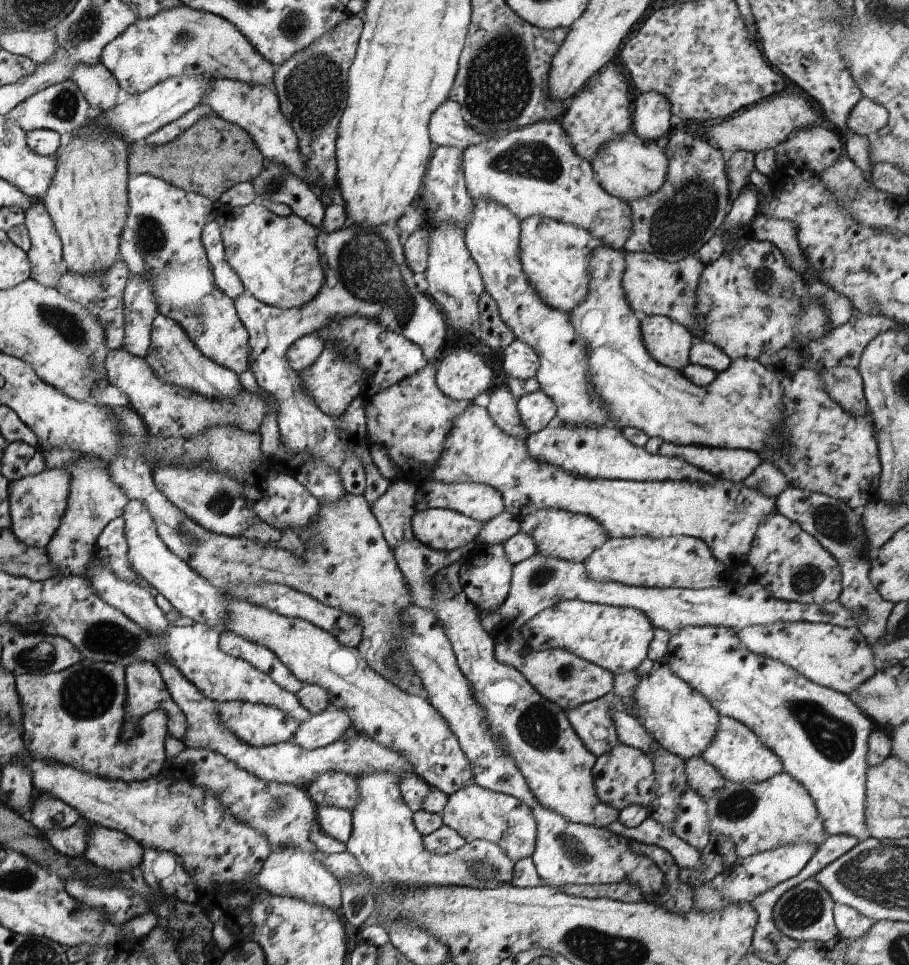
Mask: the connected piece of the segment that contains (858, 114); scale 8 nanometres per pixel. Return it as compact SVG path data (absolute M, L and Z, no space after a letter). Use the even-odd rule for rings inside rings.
M862 97L849 114L847 128L852 133L874 138L878 131L887 124L888 117L885 106Z

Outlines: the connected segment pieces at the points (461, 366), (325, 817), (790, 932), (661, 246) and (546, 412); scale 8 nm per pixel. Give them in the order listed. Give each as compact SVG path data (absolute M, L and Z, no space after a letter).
M456 350L436 362L437 388L448 398L473 401L489 391L494 374L474 352Z
M313 806L321 831L346 844L352 831L351 812L334 806Z
M810 878L782 894L771 914L776 929L782 935L798 942L827 942L839 936L833 916L835 904L826 888L823 888L814 878Z
M691 128L678 130L665 146L665 151L669 158L665 183L646 198L629 203L634 222L623 249L632 253L646 252L676 263L696 256L717 233L730 209L730 180L723 152L693 133Z
M539 389L517 400L517 412L525 432L530 436L556 422L556 404Z

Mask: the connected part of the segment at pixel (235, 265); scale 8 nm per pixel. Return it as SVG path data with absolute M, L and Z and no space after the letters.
M262 202L228 207L217 223L230 266L241 278L246 292L264 304L284 309L302 306L315 296L325 277L317 250L317 228L294 213L281 217Z

